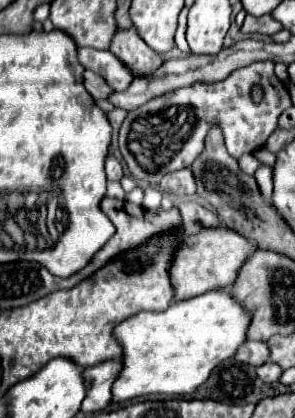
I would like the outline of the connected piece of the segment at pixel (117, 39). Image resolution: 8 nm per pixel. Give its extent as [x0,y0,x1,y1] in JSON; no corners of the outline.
[110,28,162,76]

